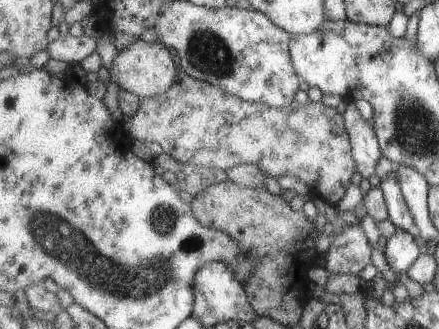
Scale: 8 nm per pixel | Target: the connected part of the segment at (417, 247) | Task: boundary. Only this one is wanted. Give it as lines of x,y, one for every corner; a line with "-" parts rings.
396,228
396,232
382,242
387,263
396,274
404,274
410,271
415,261
420,258
423,251
421,242
410,232

